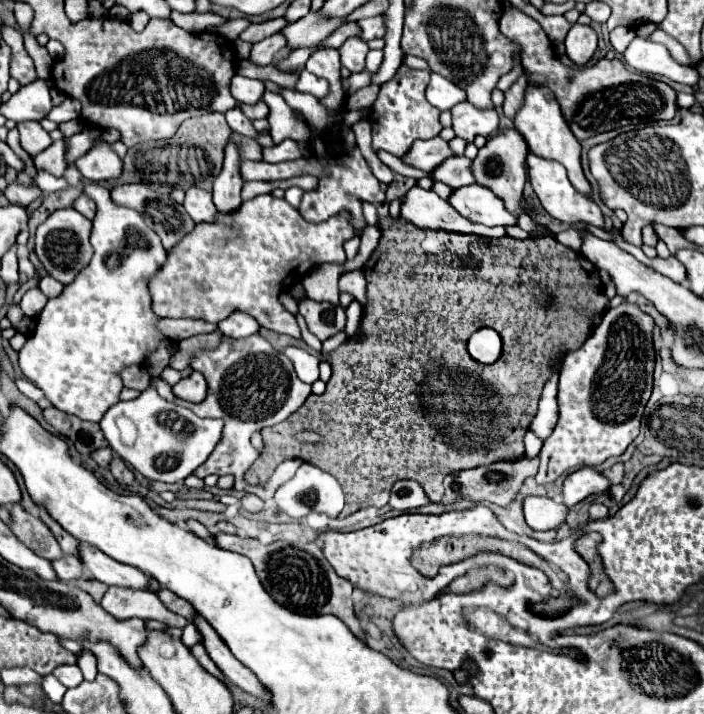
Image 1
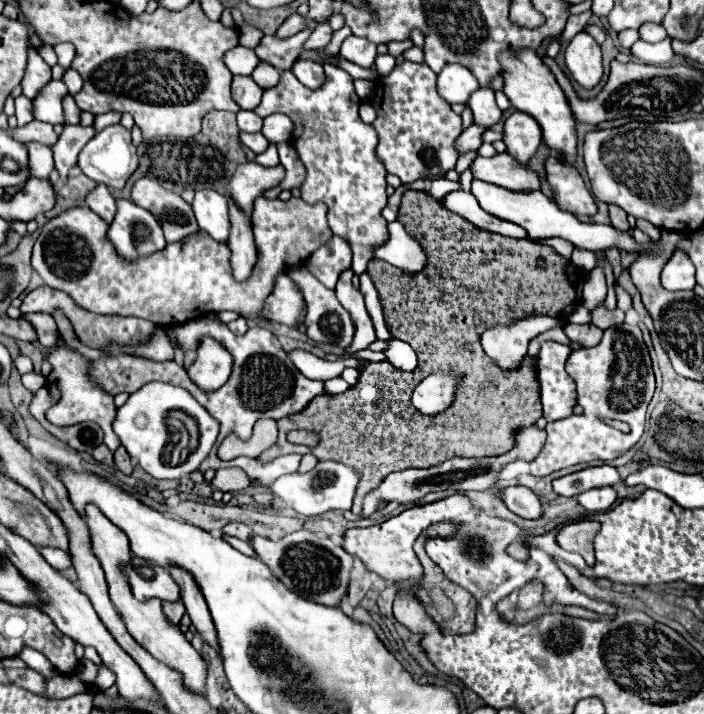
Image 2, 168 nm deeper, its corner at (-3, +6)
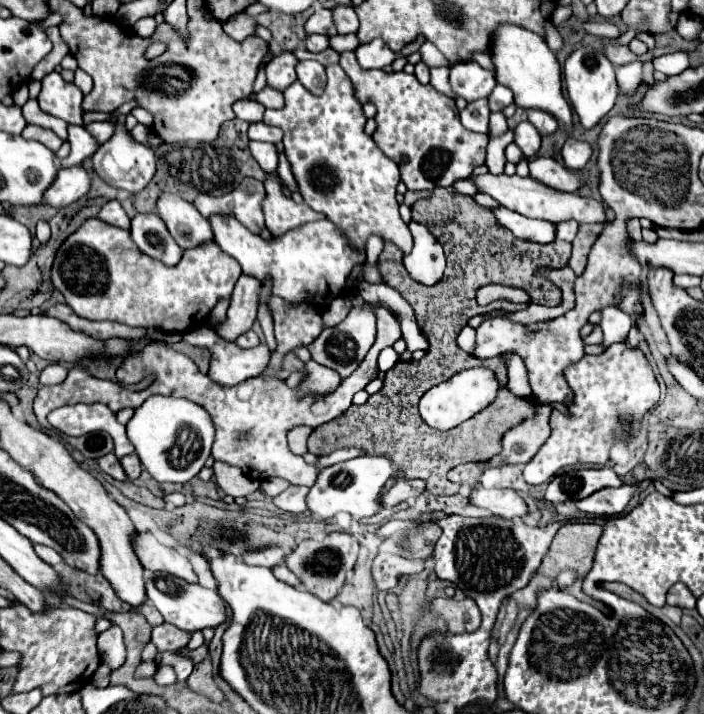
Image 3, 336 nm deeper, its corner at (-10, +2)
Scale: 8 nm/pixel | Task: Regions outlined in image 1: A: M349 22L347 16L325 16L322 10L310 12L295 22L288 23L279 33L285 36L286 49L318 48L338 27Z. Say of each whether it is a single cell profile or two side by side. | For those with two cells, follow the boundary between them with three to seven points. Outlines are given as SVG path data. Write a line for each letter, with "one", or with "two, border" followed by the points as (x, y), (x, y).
A: one

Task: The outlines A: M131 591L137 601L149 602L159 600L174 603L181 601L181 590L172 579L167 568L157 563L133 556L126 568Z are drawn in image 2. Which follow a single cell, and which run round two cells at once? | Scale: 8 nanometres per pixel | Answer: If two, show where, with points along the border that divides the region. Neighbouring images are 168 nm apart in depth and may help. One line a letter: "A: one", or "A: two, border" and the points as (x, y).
A: one

